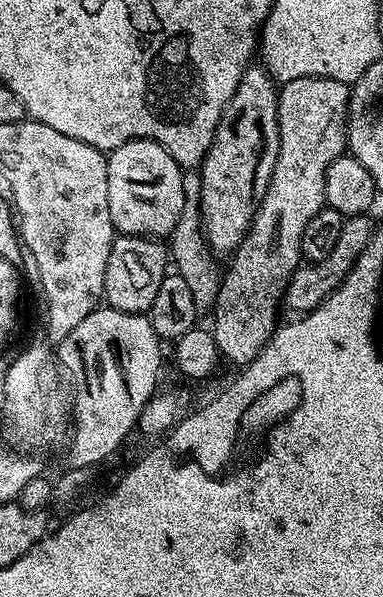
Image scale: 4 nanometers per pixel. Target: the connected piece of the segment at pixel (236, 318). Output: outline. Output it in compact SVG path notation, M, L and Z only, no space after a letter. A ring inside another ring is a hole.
M300 77L296 81L281 84L278 93L278 160L249 231L243 237L241 245L229 256L230 268L227 271L225 268L221 276L218 295L212 308L214 340L219 356L225 362L227 359L230 363L238 363L237 365L251 363L262 352L264 345L274 337L280 323L278 306L283 306L286 287L303 258L304 229L308 229L308 221L316 217L316 213L322 210L326 202L324 173L328 165L332 165L332 161L336 161L336 157L340 157L348 147L346 118L350 112L350 89L351 84L324 77Z

